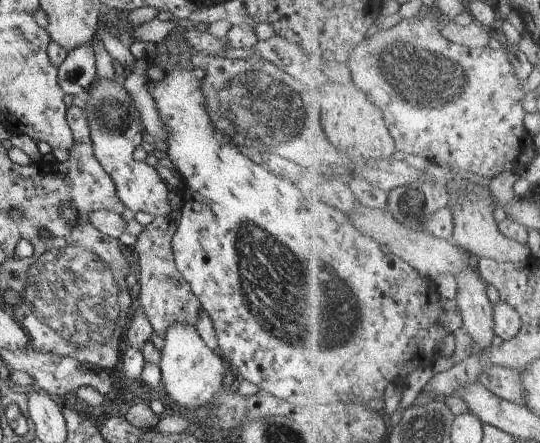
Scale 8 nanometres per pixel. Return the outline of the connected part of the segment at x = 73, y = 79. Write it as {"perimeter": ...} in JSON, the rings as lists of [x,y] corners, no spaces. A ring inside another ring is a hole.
{"perimeter":[[[91,41],[79,45],[66,53],[66,59],[56,68],[57,85],[65,95],[82,96],[94,81],[94,56],[91,50]]]}

